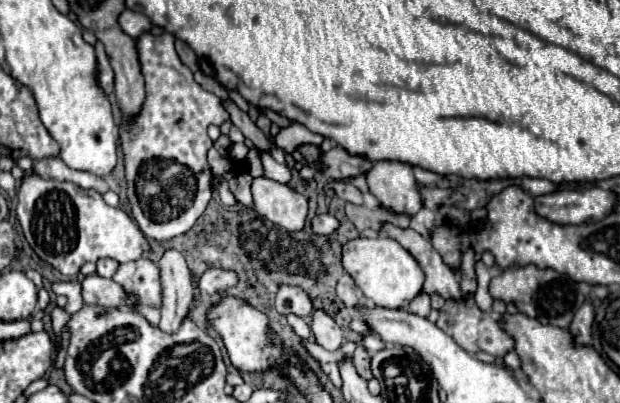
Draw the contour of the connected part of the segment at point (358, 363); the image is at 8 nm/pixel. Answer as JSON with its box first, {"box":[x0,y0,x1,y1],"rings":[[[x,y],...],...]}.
{"box":[352,348,372,382],"rings":[[[358,348],[358,350],[354,352],[352,364],[354,364],[356,372],[358,372],[366,382],[368,382],[368,380],[372,380],[372,372],[370,372],[370,354],[368,354],[366,350]]]}

